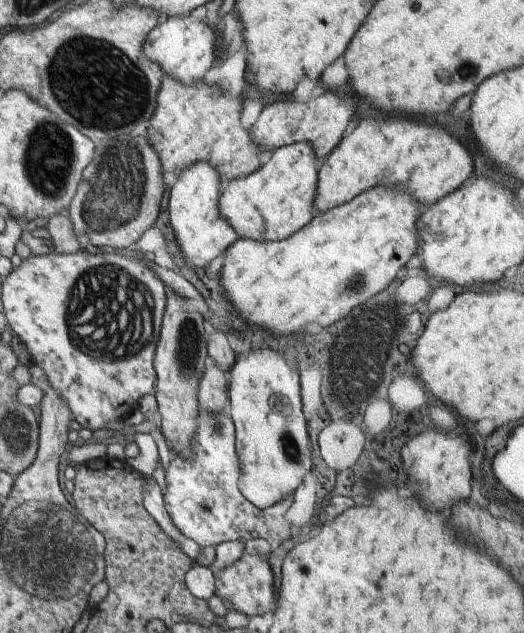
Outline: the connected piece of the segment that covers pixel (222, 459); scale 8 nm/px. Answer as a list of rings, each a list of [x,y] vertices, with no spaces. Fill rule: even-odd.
[[[200,410],[197,425],[194,439],[190,441],[190,457],[180,457],[173,450],[170,452],[170,465],[166,470],[167,489],[163,499],[174,526],[184,537],[196,541],[201,549],[205,546],[216,548],[220,543],[231,540],[248,541],[263,538],[284,541],[292,537],[292,529],[290,529],[290,523],[286,521],[285,515],[294,501],[293,495],[288,495],[284,501],[278,501],[274,506],[265,510],[255,507],[244,495],[241,495],[238,479],[242,475],[242,463],[236,453],[235,426],[227,410]]]

